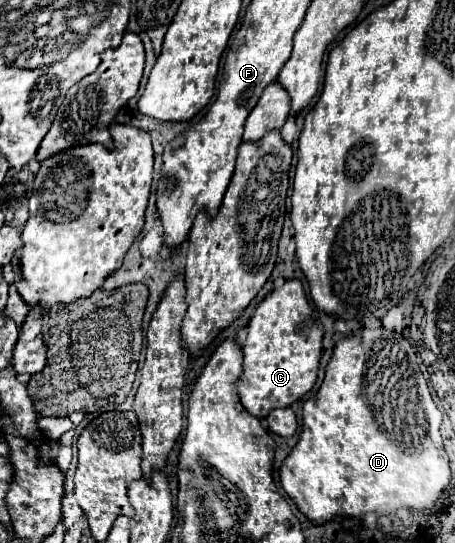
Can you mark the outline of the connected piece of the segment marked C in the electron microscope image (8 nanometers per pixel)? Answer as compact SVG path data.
M298 279L286 281L258 303L248 323L248 339L242 349L244 373L238 379L240 401L250 415L264 419L272 409L290 407L314 387L322 357L322 337L318 313L310 307Z

